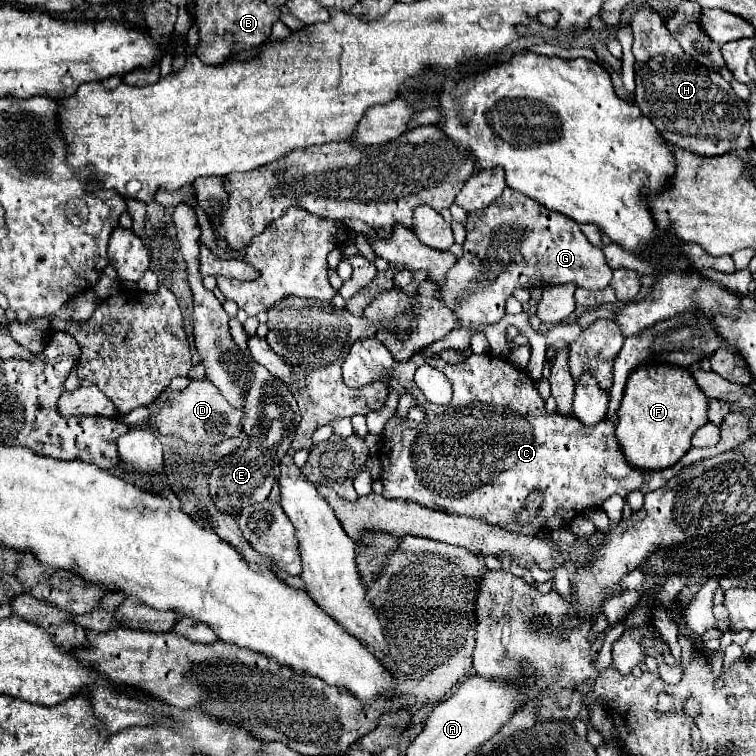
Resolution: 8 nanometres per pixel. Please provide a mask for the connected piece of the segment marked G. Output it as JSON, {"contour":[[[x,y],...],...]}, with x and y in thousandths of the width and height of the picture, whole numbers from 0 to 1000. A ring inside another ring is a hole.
{"contour":[[[671,247],[663,261],[655,263],[644,276],[618,284],[618,313],[612,321],[612,337],[594,356],[589,372],[578,374],[575,393],[599,411],[610,433],[623,435],[636,427],[657,427],[668,417],[668,398],[679,390],[679,382],[684,380],[705,382],[745,377],[750,372],[763,372],[763,377],[774,382],[800,382],[808,372],[808,356],[795,327],[782,324],[758,290],[737,279],[726,279],[710,266]]]}

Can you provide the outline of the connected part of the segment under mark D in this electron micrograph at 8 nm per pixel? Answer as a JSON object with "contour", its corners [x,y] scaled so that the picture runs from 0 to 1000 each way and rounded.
{"contour":[[[271,499],[266,504],[253,504],[242,517],[218,517],[194,538],[200,546],[194,560],[205,565],[216,575],[239,578],[247,586],[269,586],[269,589],[287,589],[303,578],[313,578],[319,573],[319,552],[321,541],[306,538],[287,512]]]}

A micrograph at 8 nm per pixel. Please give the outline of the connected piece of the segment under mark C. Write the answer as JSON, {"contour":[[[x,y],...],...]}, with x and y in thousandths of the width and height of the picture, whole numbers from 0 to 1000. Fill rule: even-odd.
{"contour":[[[485,446],[485,448],[478,448],[478,451],[467,454],[467,459],[464,459],[464,464],[462,464],[462,470],[456,472],[456,480],[454,480],[454,501],[456,501],[456,507],[459,507],[459,509],[488,509],[488,507],[493,507],[496,501],[504,501],[504,499],[509,499],[509,496],[515,499],[515,512],[517,512],[517,515],[530,515],[530,517],[528,517],[530,522],[538,520],[538,522],[546,522],[546,525],[549,525],[552,538],[557,538],[557,541],[562,544],[562,554],[560,554],[552,565],[541,565],[541,562],[538,562],[538,554],[536,554],[536,552],[525,554],[525,549],[520,549],[520,552],[509,560],[507,578],[504,578],[504,589],[501,589],[501,610],[504,610],[504,618],[507,618],[507,628],[504,628],[504,636],[507,636],[507,657],[512,657],[512,660],[549,663],[549,665],[562,668],[562,671],[567,671],[567,673],[583,673],[583,676],[589,676],[589,679],[618,681],[618,684],[636,687],[636,689],[642,689],[642,692],[647,692],[647,694],[665,697],[665,700],[671,700],[671,702],[679,702],[679,700],[687,702],[687,697],[681,694],[681,681],[684,681],[687,673],[692,671],[694,657],[697,657],[702,649],[710,647],[710,649],[716,649],[718,657],[721,657],[718,671],[716,671],[713,681],[705,687],[705,692],[700,692],[700,700],[692,697],[692,700],[687,702],[687,705],[694,705],[694,708],[702,705],[702,710],[705,710],[708,702],[713,702],[713,700],[726,700],[726,702],[731,702],[731,700],[737,700],[737,697],[753,694],[753,689],[757,689],[761,681],[766,681],[774,676],[774,673],[779,673],[779,671],[795,671],[798,663],[800,663],[803,657],[808,657],[808,655],[829,657],[829,655],[832,655],[835,649],[840,649],[840,647],[845,647],[848,652],[858,652],[858,649],[874,647],[874,644],[882,642],[882,636],[885,636],[888,631],[896,628],[898,620],[903,620],[903,618],[909,618],[909,615],[914,615],[914,612],[919,612],[919,610],[927,610],[927,607],[935,607],[935,604],[946,604],[946,602],[951,602],[951,599],[956,599],[956,597],[962,597],[962,594],[972,594],[972,591],[978,591],[980,586],[985,586],[985,583],[996,575],[993,567],[991,567],[988,552],[985,552],[983,546],[967,544],[967,546],[956,554],[956,560],[954,560],[954,581],[951,581],[951,586],[948,586],[946,591],[933,591],[933,594],[919,594],[919,591],[914,591],[914,594],[898,607],[898,612],[893,612],[890,618],[872,620],[872,623],[851,623],[851,620],[843,620],[843,618],[832,615],[832,610],[827,607],[827,602],[824,602],[824,597],[821,597],[821,589],[816,586],[816,578],[813,578],[813,562],[808,562],[806,554],[798,554],[795,560],[776,565],[776,562],[769,562],[769,557],[763,557],[758,549],[747,549],[747,546],[739,546],[739,544],[726,546],[726,544],[721,541],[721,530],[716,528],[716,522],[713,522],[713,517],[710,517],[710,512],[708,512],[708,504],[697,496],[694,488],[681,485],[681,483],[673,480],[673,475],[668,475],[668,472],[655,472],[655,470],[649,470],[649,467],[642,467],[642,470],[628,470],[628,467],[626,467],[623,472],[618,472],[618,478],[612,478],[612,480],[607,480],[607,483],[591,483],[591,480],[586,483],[586,478],[583,478],[578,470],[562,472],[560,464],[557,464],[557,467],[549,467],[541,478],[528,480],[528,478],[522,478],[522,475],[517,472],[517,467],[509,462],[509,456],[501,454],[499,446]],[[557,483],[570,483],[570,485],[575,485],[575,488],[583,488],[583,491],[589,493],[589,499],[597,504],[599,525],[597,525],[597,530],[594,530],[591,536],[573,536],[573,533],[567,533],[567,530],[560,525],[560,520],[554,517],[554,512],[549,509],[546,493],[549,493],[552,485],[557,485]]]}

